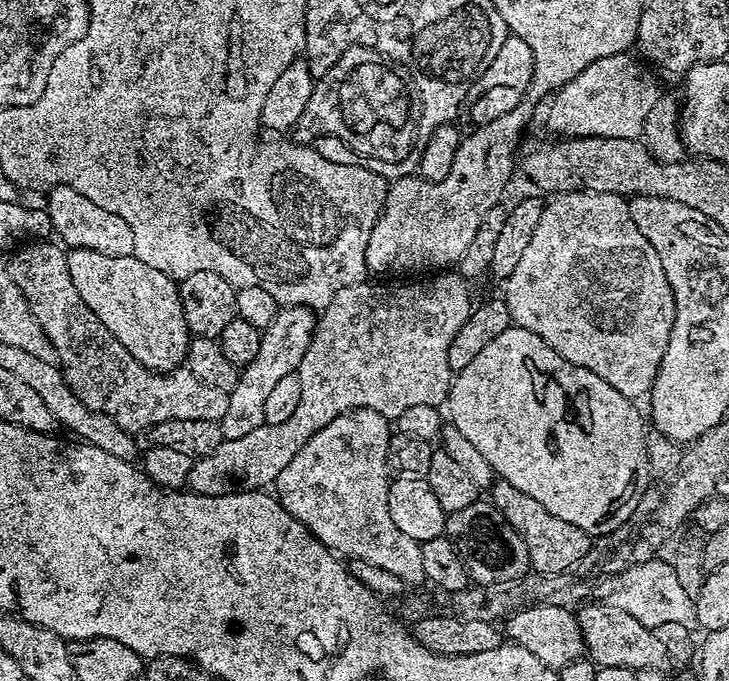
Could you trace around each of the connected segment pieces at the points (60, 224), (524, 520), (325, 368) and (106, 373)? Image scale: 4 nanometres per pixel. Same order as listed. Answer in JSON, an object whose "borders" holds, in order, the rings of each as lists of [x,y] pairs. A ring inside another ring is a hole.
{"borders":[[[[57,184],[49,187],[48,204],[46,203],[46,220],[57,232],[59,243],[69,249],[81,248],[98,254],[110,254],[110,258],[131,256],[134,250],[134,230],[118,214],[110,214],[102,206],[90,202],[86,194],[78,194],[69,184]]],[[[497,479],[490,489],[490,502],[502,514],[502,518],[510,522],[518,538],[526,542],[526,554],[533,573],[556,575],[565,572],[590,550],[593,537],[578,530],[578,526],[570,526],[570,522],[562,522],[562,518],[554,518],[554,514],[550,514],[542,502],[530,498],[530,494],[522,494],[522,490],[518,490],[518,486],[510,486],[510,482]]],[[[444,270],[439,274],[432,274],[427,277],[428,281],[423,284],[423,279],[416,278],[413,284],[392,284],[387,288],[384,284],[368,284],[369,282],[361,282],[359,284],[350,284],[338,290],[332,295],[332,299],[327,301],[328,308],[319,317],[316,332],[312,335],[310,346],[306,350],[306,354],[302,358],[298,375],[302,382],[302,402],[298,402],[298,410],[294,410],[293,416],[286,422],[281,424],[262,424],[250,434],[243,435],[242,438],[234,438],[233,440],[224,440],[222,446],[218,446],[218,450],[209,456],[199,457],[192,466],[192,479],[190,488],[196,492],[201,492],[204,498],[232,498],[235,492],[251,492],[267,489],[269,486],[275,485],[276,479],[282,474],[282,470],[286,470],[286,466],[290,466],[290,462],[294,462],[294,454],[298,454],[298,450],[302,450],[302,446],[306,446],[306,442],[310,442],[310,438],[314,438],[314,434],[318,434],[320,430],[327,426],[330,422],[334,422],[334,418],[338,418],[347,412],[357,412],[360,408],[369,408],[378,414],[382,414],[389,422],[395,421],[405,410],[410,410],[410,406],[440,406],[447,401],[448,392],[452,389],[454,373],[450,362],[448,361],[448,351],[450,350],[450,342],[454,342],[454,334],[458,334],[458,330],[462,330],[462,322],[466,322],[466,318],[472,313],[474,301],[468,297],[469,281],[463,276],[452,270]]],[[[32,242],[21,247],[9,259],[13,260],[7,261],[6,267],[18,290],[22,290],[46,338],[50,338],[56,351],[58,367],[64,373],[64,380],[87,408],[106,414],[111,420],[118,422],[122,430],[133,434],[147,433],[154,426],[171,420],[222,420],[227,412],[229,393],[206,386],[201,380],[194,378],[187,366],[177,368],[171,375],[151,372],[149,368],[142,366],[142,362],[138,362],[138,358],[134,358],[134,354],[130,354],[130,350],[126,350],[126,346],[122,346],[122,342],[118,342],[118,338],[114,338],[114,334],[110,334],[110,330],[102,326],[98,314],[94,314],[94,310],[90,310],[90,306],[82,302],[82,294],[78,294],[78,286],[74,286],[74,278],[70,276],[68,252],[59,243],[42,243],[44,242]]]]}

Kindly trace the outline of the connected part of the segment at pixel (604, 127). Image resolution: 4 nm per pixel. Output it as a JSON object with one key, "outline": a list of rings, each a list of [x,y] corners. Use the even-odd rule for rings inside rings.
{"outline":[[[629,55],[607,56],[591,63],[590,66],[565,84],[551,97],[552,105],[548,108],[548,124],[554,131],[560,132],[565,139],[578,137],[612,137],[637,139],[643,130],[648,113],[661,98],[662,90],[658,88],[655,76],[643,63],[636,63]]]}

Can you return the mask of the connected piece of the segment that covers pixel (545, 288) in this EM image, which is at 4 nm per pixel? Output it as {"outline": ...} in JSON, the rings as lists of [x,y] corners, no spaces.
{"outline":[[[561,192],[553,195],[549,200],[552,201],[544,204],[544,213],[538,222],[538,230],[534,230],[534,238],[530,238],[530,246],[526,246],[518,266],[514,269],[514,274],[510,274],[506,282],[505,288],[508,289],[502,293],[512,315],[513,325],[538,334],[542,342],[546,342],[554,351],[562,354],[562,358],[566,358],[569,364],[588,368],[594,374],[598,374],[598,378],[602,378],[602,382],[610,382],[610,386],[614,386],[618,394],[629,398],[647,397],[651,393],[652,383],[660,373],[662,358],[670,342],[670,330],[674,326],[676,313],[674,294],[670,290],[666,270],[662,270],[662,258],[658,258],[658,250],[654,250],[654,246],[646,242],[642,230],[634,226],[634,218],[630,218],[628,200],[625,197],[617,196],[615,192]]]}

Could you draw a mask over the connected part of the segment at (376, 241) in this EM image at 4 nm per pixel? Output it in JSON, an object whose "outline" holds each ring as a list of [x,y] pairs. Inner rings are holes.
{"outline":[[[522,102],[514,110],[510,110],[506,114],[502,114],[502,118],[494,118],[488,124],[481,124],[473,127],[472,133],[465,135],[461,139],[460,145],[457,148],[457,153],[454,154],[453,165],[450,166],[449,173],[446,174],[441,181],[436,183],[419,182],[415,184],[412,178],[404,178],[408,180],[400,180],[397,184],[393,183],[388,190],[388,196],[384,199],[384,209],[380,211],[380,216],[375,220],[376,225],[370,234],[370,242],[366,246],[366,266],[368,272],[416,272],[412,274],[424,274],[429,270],[444,270],[449,266],[459,265],[462,254],[466,254],[466,246],[470,246],[470,242],[474,238],[474,233],[477,232],[478,226],[482,226],[482,218],[486,218],[486,214],[490,214],[490,210],[494,210],[501,203],[500,199],[504,196],[504,187],[508,184],[508,179],[512,176],[512,159],[516,156],[516,147],[520,144],[520,135],[524,132],[524,127],[528,124],[528,119],[532,116],[532,108],[528,102]]]}

